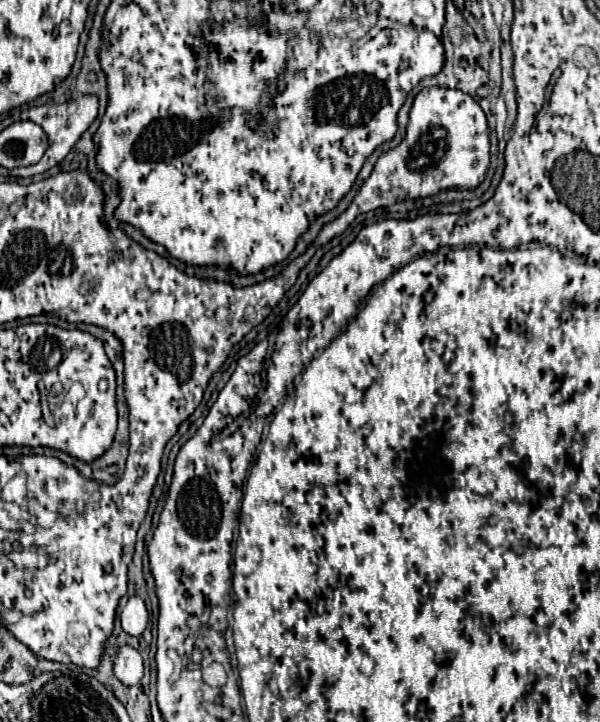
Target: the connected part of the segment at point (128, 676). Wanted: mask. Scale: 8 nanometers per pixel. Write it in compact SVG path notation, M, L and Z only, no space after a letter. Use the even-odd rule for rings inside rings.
M120 646L114 654L114 676L126 686L140 684L142 656L132 646Z

